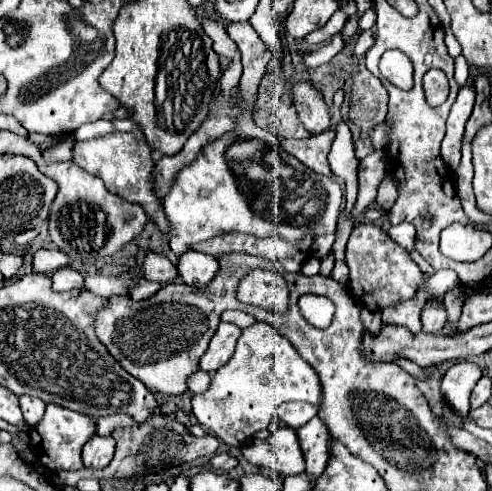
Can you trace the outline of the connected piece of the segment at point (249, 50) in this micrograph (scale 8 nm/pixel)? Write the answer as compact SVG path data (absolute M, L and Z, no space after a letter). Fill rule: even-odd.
M225 21L227 35L237 43L241 51L241 63L243 63L243 75L239 83L241 101L251 107L251 101L255 101L257 85L265 73L265 67L271 59L271 51L265 47L265 43L259 39L257 31L251 27L251 23L229 23Z

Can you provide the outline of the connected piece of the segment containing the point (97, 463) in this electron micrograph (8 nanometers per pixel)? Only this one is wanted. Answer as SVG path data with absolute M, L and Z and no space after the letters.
M93 435L83 445L83 465L93 467L93 469L105 469L113 459L113 449L115 449L113 437Z

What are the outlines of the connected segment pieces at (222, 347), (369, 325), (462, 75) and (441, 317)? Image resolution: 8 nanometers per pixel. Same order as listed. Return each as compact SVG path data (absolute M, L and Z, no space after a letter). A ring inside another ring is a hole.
M219 323L219 329L211 337L209 349L205 351L205 355L199 361L201 371L217 371L221 365L225 365L235 351L235 343L239 335L241 335L241 329L237 325Z
M362 307L360 312L360 320L365 327L365 331L369 331L372 334L377 334L382 325L381 313L372 313L365 307Z
M459 55L454 59L455 62L455 71L454 78L457 81L459 86L464 86L469 77L469 65L463 55Z
M429 303L421 313L422 330L430 334L439 334L444 327L446 318L444 305L435 307L433 303Z

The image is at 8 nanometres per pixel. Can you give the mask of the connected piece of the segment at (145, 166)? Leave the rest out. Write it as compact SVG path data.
M113 131L109 135L97 137L97 139L87 139L87 141L77 141L73 145L73 161L97 175L99 179L103 179L105 187L109 193L119 195L131 203L139 203L145 207L145 211L149 211L151 219L155 219L155 223L159 225L159 229L167 235L167 219L163 215L163 209L157 201L157 197L153 195L153 185L151 185L151 169L153 169L153 159L151 159L151 149L149 145L145 145L143 141L137 141L131 133L121 133L121 131Z

